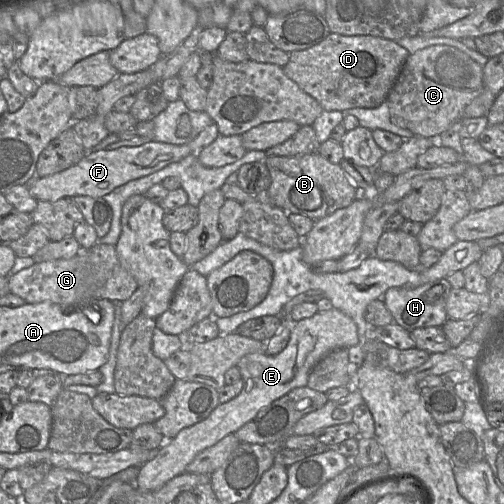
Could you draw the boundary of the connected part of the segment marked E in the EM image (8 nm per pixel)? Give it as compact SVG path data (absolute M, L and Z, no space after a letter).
M332 308L318 311L309 318L292 324L286 348L275 356L252 353L240 359L237 368L244 382L241 393L232 400L220 403L204 420L182 429L174 438L167 439L157 455L139 469L134 486L142 492L156 491L174 477L186 472L186 467L203 450L215 445L225 436L236 433L255 418L258 412L291 390L307 386L313 368L331 351L348 349L360 342L358 327L348 315Z

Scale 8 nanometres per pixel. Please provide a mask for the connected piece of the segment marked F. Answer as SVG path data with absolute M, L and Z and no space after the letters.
M215 123L207 126L192 141L175 145L163 142L149 141L140 146L120 147L118 149L103 149L87 151L85 156L75 165L45 177L36 177L28 185L29 192L37 201L57 201L75 196L90 196L103 198L115 188L129 181L157 172L165 166L181 161L188 155L198 153L220 136Z

